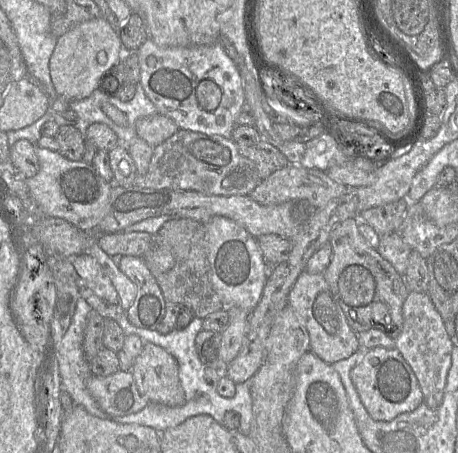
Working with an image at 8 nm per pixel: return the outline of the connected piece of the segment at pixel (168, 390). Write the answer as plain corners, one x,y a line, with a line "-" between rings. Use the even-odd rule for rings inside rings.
144,342
141,353
132,363
131,372
139,393
150,403
170,407
185,403
177,360
164,348

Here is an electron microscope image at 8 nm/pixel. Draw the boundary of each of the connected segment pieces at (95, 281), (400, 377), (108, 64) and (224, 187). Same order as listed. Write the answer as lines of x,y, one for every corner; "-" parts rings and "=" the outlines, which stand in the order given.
84,252
71,260
78,276
88,288
103,300
113,305
120,305
118,292
95,257
=
374,347
366,351
350,372
351,381
369,416
376,421
391,421
398,415
412,412
423,403
423,394
412,369
396,349
=
102,16
81,22
59,37
49,62
57,93
53,108
65,112
69,110
70,101
90,96
98,88
103,74
122,59
124,52
119,33
=
178,129
171,137
153,148
147,172
137,174
134,185
232,196
250,195
261,181
255,164
240,153
232,139

